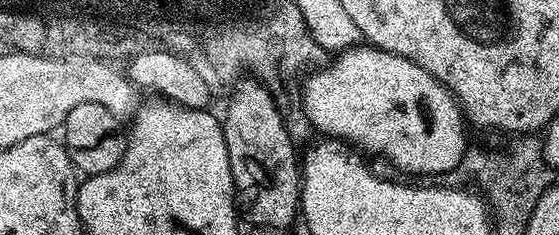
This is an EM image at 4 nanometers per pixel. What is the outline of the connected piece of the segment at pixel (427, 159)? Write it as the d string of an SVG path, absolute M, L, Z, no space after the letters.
M369 43L343 49L332 61L315 68L311 72L314 74L300 85L303 109L314 131L322 132L323 138L337 139L363 154L383 157L400 172L415 173L418 179L430 179L433 173L450 173L453 169L455 172L461 166L462 157L468 152L468 122L454 94L428 75L424 67Z

